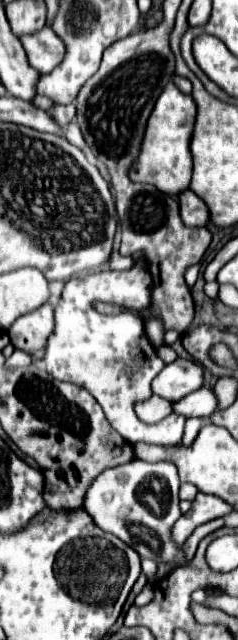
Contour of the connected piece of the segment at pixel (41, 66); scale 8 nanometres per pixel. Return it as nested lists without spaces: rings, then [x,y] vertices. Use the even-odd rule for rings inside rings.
[[[43,28],[33,36],[23,36],[21,42],[27,52],[29,64],[39,74],[49,74],[65,58],[65,42],[57,38],[51,28]]]

